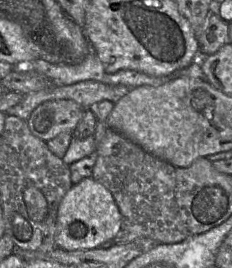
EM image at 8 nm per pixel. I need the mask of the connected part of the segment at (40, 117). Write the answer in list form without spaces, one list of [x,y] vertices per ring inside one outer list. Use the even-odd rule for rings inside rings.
[[[48,100],[33,110],[26,123],[34,136],[47,142],[63,132],[73,132],[85,110],[73,100]]]

